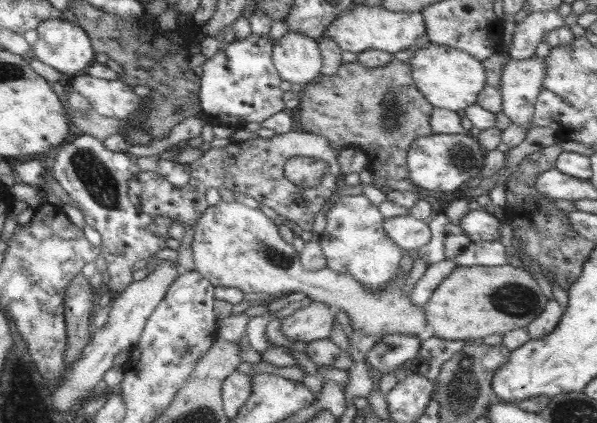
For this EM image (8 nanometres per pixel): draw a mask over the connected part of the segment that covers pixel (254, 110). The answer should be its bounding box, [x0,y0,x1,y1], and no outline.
[198,34,285,128]

